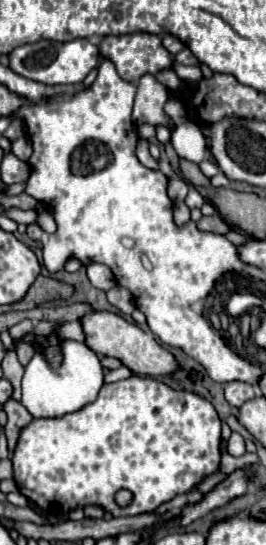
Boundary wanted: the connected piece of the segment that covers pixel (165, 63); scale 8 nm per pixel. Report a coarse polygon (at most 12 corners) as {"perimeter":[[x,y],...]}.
{"perimeter":[[154,34],[106,36],[102,56],[126,82],[170,68]]}

